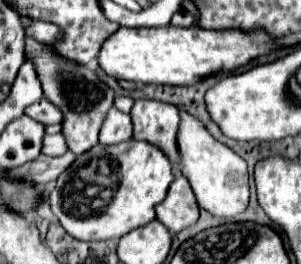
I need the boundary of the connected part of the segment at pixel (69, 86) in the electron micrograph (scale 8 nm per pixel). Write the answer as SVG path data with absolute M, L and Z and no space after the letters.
M26 38L26 60L30 60L36 68L36 74L42 84L44 98L52 102L62 112L62 136L66 138L68 150L74 154L82 154L98 144L100 120L108 108L114 106L114 90L108 88L96 70L90 70L78 62L72 62L56 52L54 46L38 42L34 38Z

